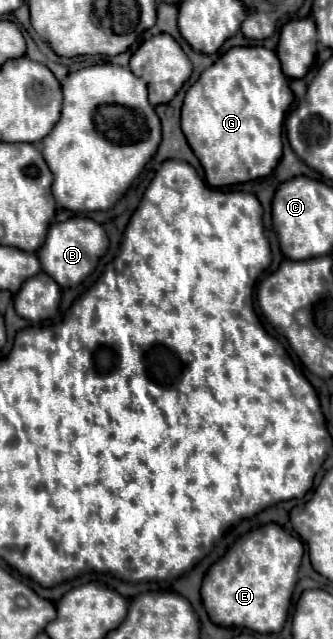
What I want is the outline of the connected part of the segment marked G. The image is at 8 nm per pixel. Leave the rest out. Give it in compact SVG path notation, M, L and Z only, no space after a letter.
M236 46L206 68L198 82L190 86L182 106L182 132L200 160L206 182L212 188L250 182L268 176L282 156L282 124L292 104L288 78L280 70L278 56L264 46Z

